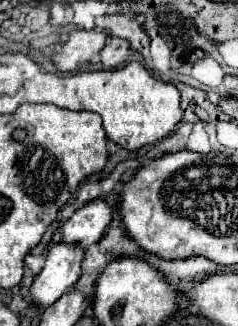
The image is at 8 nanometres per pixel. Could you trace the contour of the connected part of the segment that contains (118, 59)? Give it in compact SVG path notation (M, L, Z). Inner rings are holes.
M109 38L105 48L101 50L101 62L105 68L117 68L129 60L131 44L123 38Z

